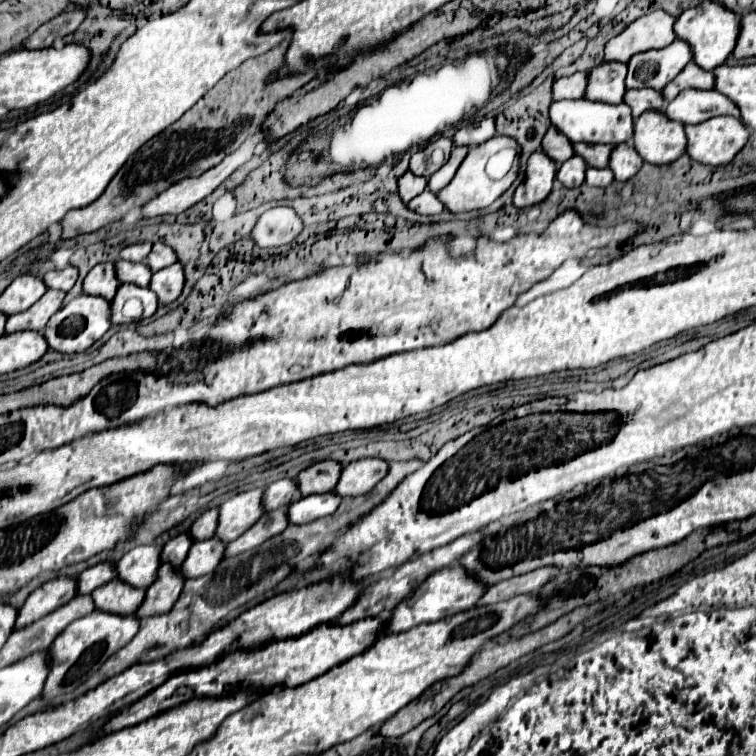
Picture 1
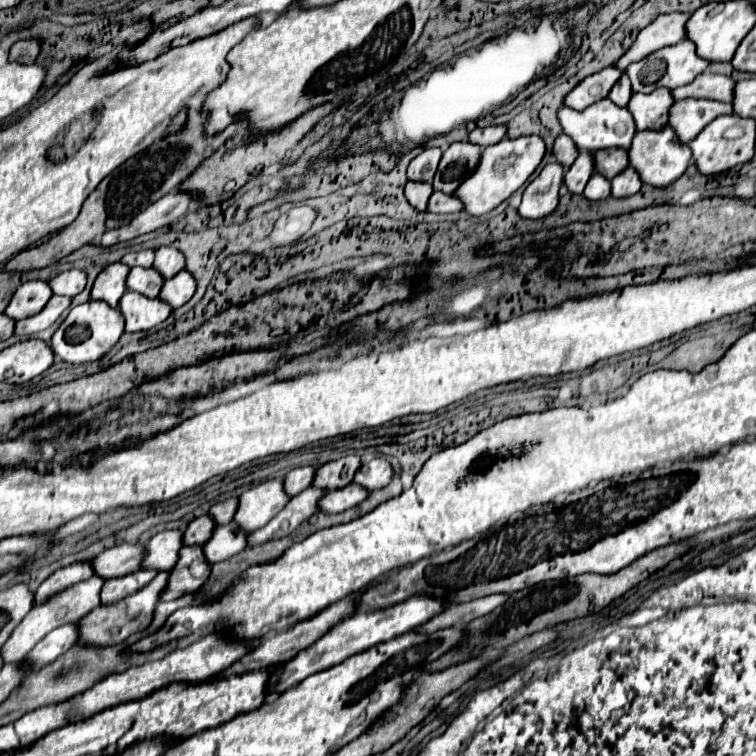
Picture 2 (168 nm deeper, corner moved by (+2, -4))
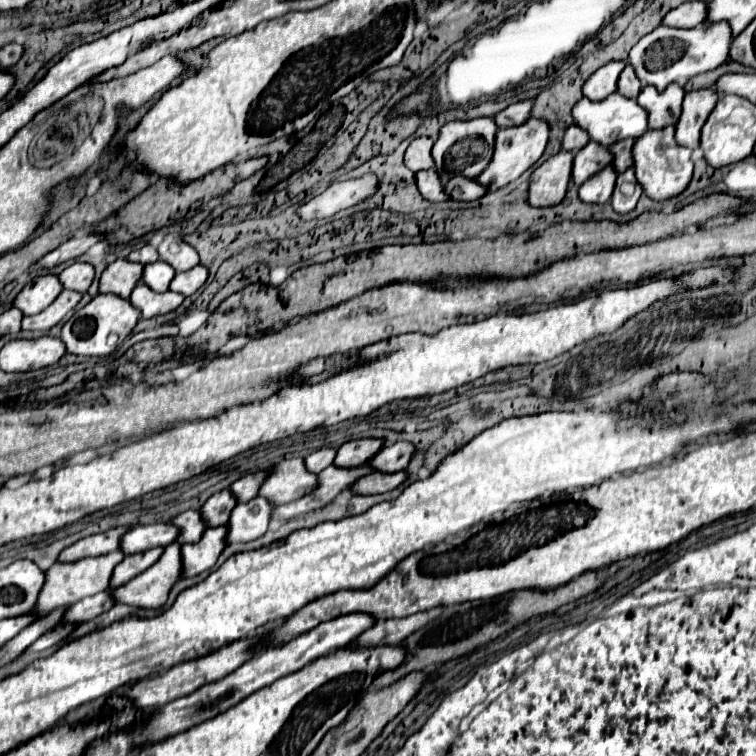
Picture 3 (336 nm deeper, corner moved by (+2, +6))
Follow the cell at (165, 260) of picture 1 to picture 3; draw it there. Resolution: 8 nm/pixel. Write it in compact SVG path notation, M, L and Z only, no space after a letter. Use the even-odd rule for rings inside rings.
M168 234L158 246L158 254L160 260L170 264L176 272L190 270L192 266L198 264L196 250L188 242L184 242L178 234Z

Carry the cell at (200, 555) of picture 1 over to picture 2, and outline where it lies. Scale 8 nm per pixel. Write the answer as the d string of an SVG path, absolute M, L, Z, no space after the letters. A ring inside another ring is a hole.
M230 522L214 530L214 538L210 538L210 542L204 544L204 556L210 564L216 564L240 554L242 550L246 550L246 546L248 532L242 530L236 522Z

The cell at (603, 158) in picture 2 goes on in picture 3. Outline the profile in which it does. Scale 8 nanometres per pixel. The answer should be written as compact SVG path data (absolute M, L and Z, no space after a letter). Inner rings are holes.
M626 138L626 140L620 140L618 144L612 144L610 146L610 152L614 156L612 160L612 168L616 172L624 172L626 168L632 166L632 148L636 139Z

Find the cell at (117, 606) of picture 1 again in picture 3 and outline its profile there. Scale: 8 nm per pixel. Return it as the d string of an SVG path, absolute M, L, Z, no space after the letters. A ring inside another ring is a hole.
M152 548L148 552L140 552L140 554L126 556L114 568L114 574L110 578L110 588L118 588L118 586L130 582L132 578L136 578L138 574L142 574L144 570L148 570L162 556L162 552L164 552L164 548Z

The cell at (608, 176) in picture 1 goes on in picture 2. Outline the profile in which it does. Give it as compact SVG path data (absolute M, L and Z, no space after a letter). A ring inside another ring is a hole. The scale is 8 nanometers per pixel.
M594 174L590 178L590 182L586 184L586 190L584 190L584 196L592 202L596 200L604 200L610 196L610 180L608 178L602 178L602 174Z

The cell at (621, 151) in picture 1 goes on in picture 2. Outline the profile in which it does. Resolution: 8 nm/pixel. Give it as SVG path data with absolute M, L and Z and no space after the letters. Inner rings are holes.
M628 166L622 174L618 174L618 178L612 180L612 196L614 198L626 198L626 196L632 196L636 192L640 192L642 188L642 182L638 178L638 172Z

